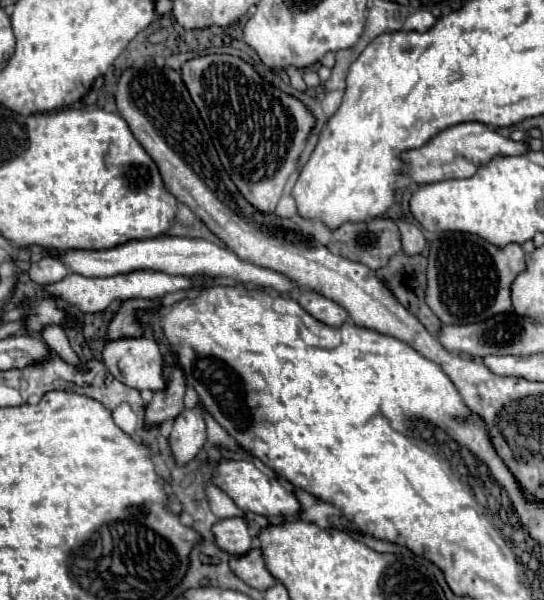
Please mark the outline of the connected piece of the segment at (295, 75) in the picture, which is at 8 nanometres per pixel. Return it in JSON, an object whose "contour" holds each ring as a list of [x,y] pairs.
{"contour":[[[287,67],[285,69],[287,71],[287,75],[289,75],[289,79],[291,79],[291,85],[295,87],[295,89],[299,89],[299,91],[305,91],[307,89],[307,85],[303,83],[303,77],[301,77],[301,69],[297,69],[297,67]]]}

